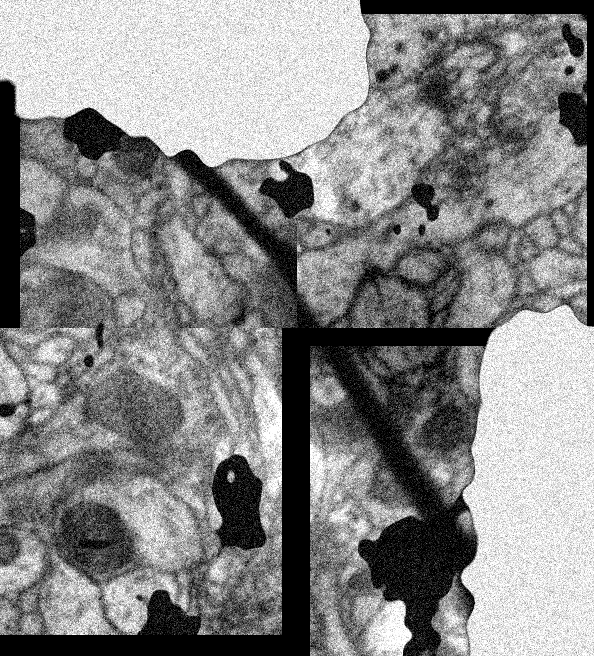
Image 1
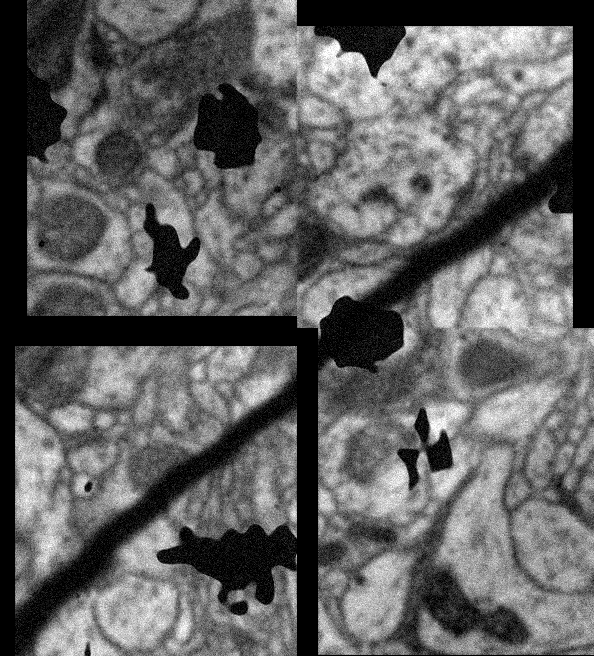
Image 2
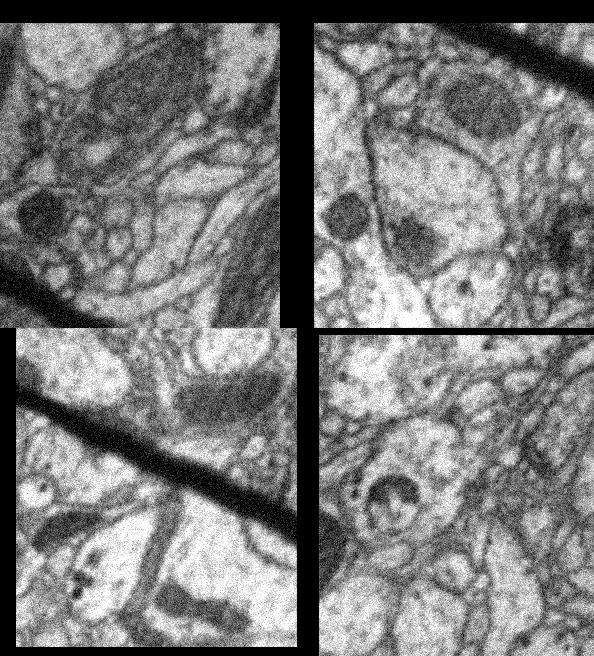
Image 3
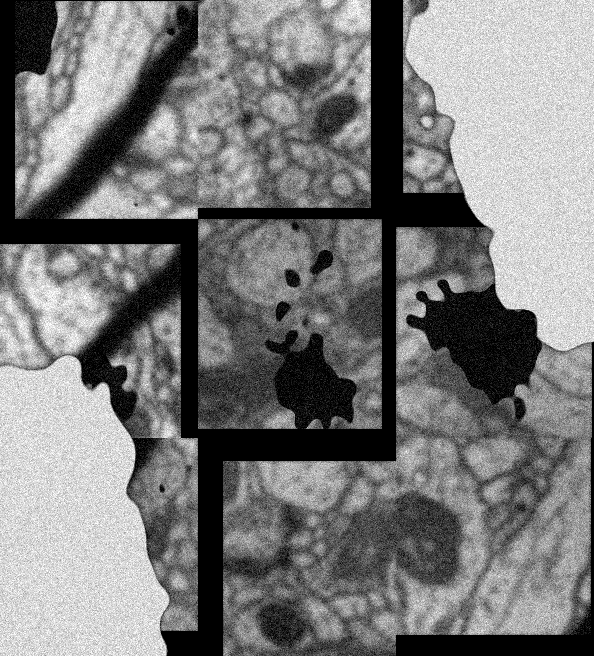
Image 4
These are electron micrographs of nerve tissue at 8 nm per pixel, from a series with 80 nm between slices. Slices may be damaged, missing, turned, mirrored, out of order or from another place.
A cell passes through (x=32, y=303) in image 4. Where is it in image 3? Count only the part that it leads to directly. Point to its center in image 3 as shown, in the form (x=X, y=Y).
(x=436, y=206)

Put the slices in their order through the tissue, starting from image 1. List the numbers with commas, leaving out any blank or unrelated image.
1, 2, 3, 4

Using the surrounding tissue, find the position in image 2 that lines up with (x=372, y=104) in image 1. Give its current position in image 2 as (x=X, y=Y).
(x=395, y=127)

